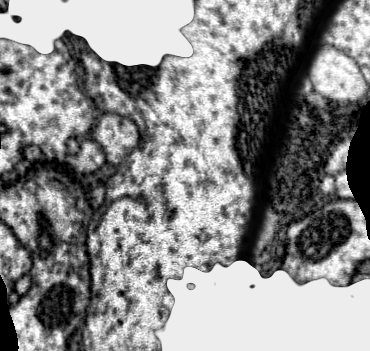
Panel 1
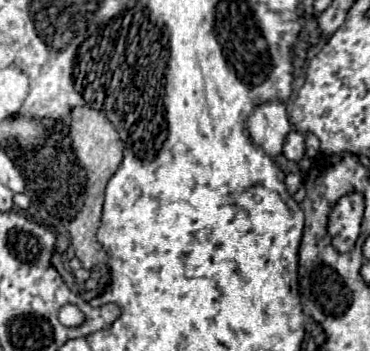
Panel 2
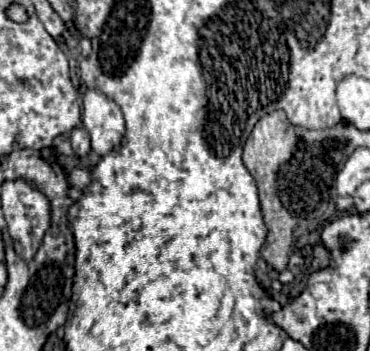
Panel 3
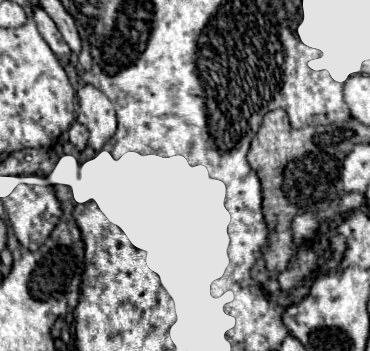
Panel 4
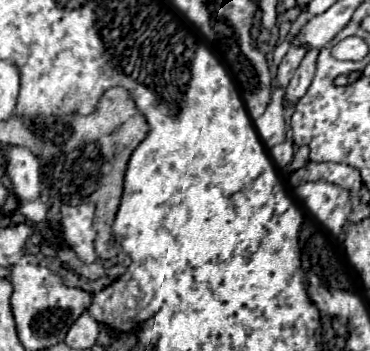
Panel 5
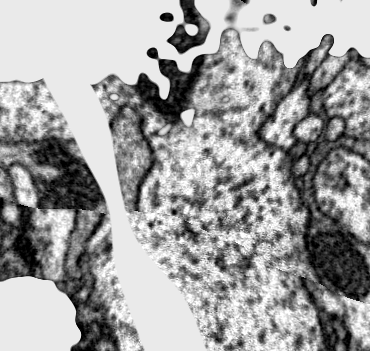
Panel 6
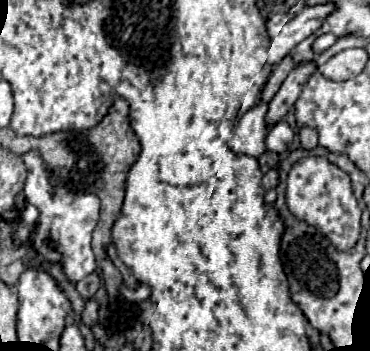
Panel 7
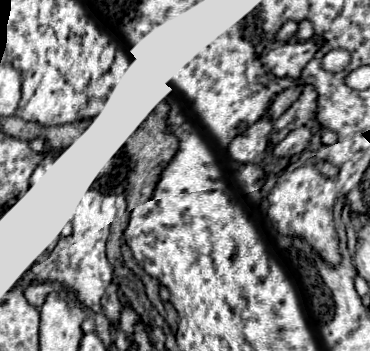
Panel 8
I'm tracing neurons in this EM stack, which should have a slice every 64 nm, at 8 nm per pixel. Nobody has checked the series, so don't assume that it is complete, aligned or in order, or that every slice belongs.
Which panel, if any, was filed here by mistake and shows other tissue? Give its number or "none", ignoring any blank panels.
none

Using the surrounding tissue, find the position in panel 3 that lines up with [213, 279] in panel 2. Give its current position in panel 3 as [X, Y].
[154, 273]

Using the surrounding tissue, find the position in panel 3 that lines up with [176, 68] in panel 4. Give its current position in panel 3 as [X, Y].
[176, 59]

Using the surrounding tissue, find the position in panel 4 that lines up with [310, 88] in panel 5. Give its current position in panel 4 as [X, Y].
[52, 62]

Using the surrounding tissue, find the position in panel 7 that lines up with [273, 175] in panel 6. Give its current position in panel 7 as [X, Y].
[247, 185]

